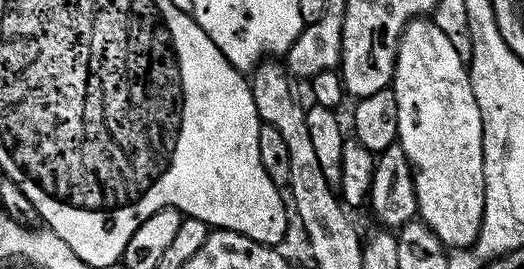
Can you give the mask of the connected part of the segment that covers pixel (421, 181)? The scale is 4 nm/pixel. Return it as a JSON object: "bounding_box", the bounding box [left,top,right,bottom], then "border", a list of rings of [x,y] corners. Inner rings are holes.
{"bounding_box":[390,17,462,249],"border":[[[428,17],[412,19],[411,22],[404,27],[403,34],[400,35],[400,45],[396,54],[396,68],[392,74],[392,82],[390,90],[394,93],[394,97],[398,101],[398,145],[406,153],[406,157],[412,166],[412,176],[414,177],[414,189],[416,190],[416,209],[419,218],[426,226],[431,229],[435,235],[440,238],[445,248],[456,249],[460,243],[460,83],[462,87],[462,79],[456,75],[448,75],[445,79],[423,79],[422,76],[427,73],[428,67],[432,67],[436,63],[436,59],[452,58],[454,61],[461,58],[458,49],[454,49],[454,45],[450,45],[450,41],[446,41],[446,33],[442,33],[438,29],[438,25]]]}

